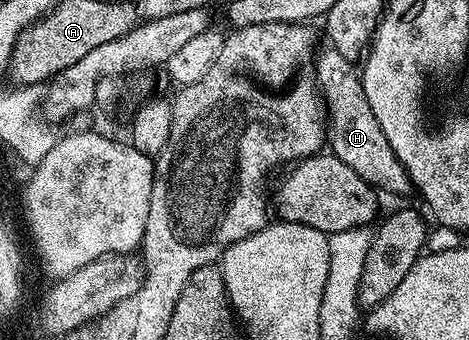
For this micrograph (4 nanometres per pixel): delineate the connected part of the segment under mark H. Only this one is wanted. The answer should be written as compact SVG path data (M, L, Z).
M324 49L315 60L315 80L319 83L319 93L325 103L325 134L329 139L329 150L338 156L357 176L361 176L370 186L380 191L388 190L391 194L412 193L413 185L407 169L397 160L393 148L389 146L389 140L385 138L385 132L381 130L381 124L377 122L377 116L373 114L369 106L369 100L365 98L365 88L360 71L356 63L351 62L345 56L341 56L339 50Z

